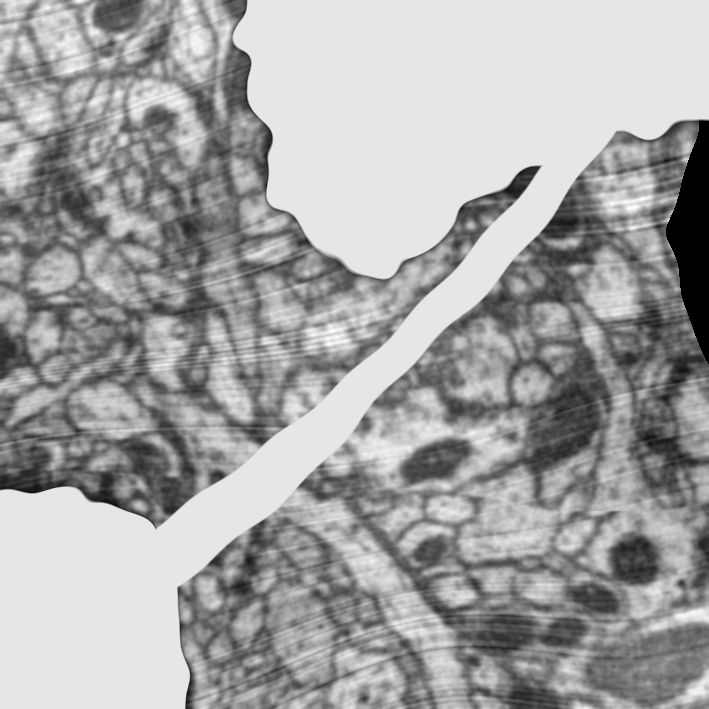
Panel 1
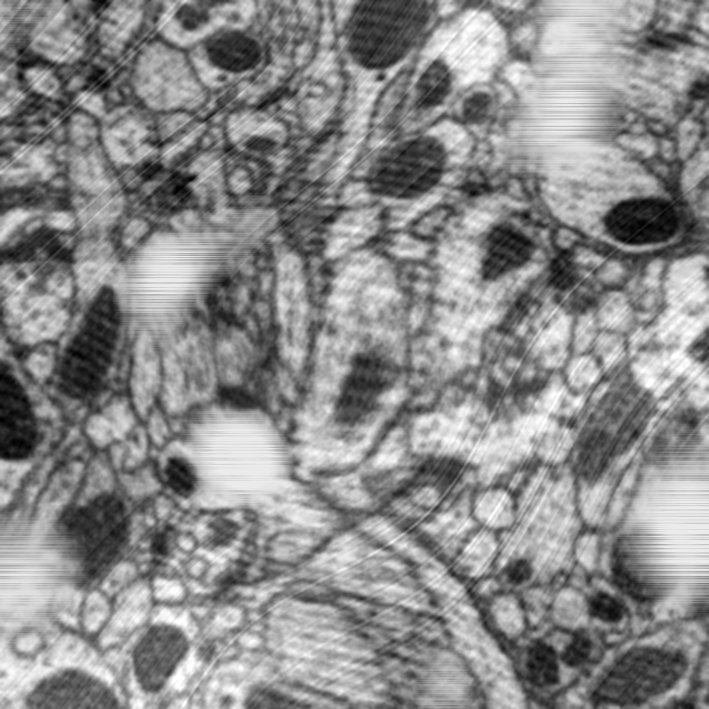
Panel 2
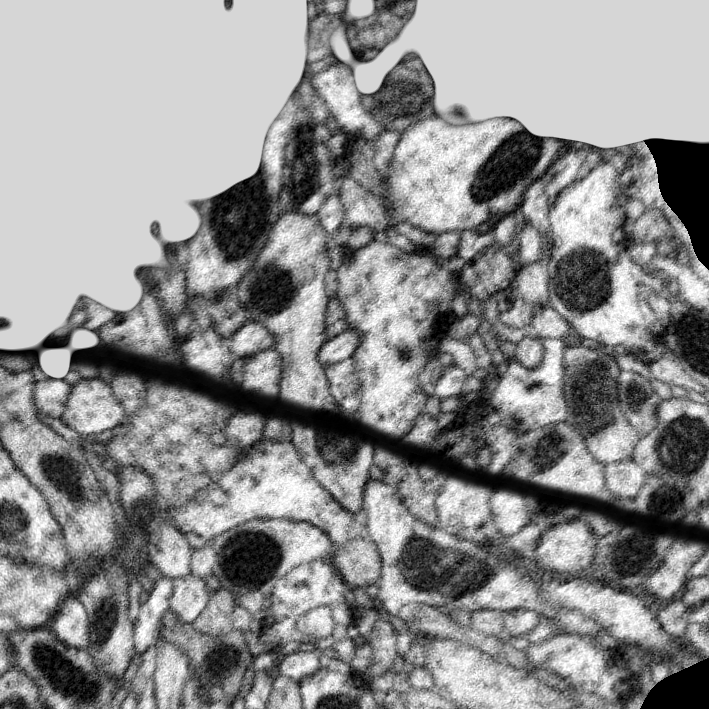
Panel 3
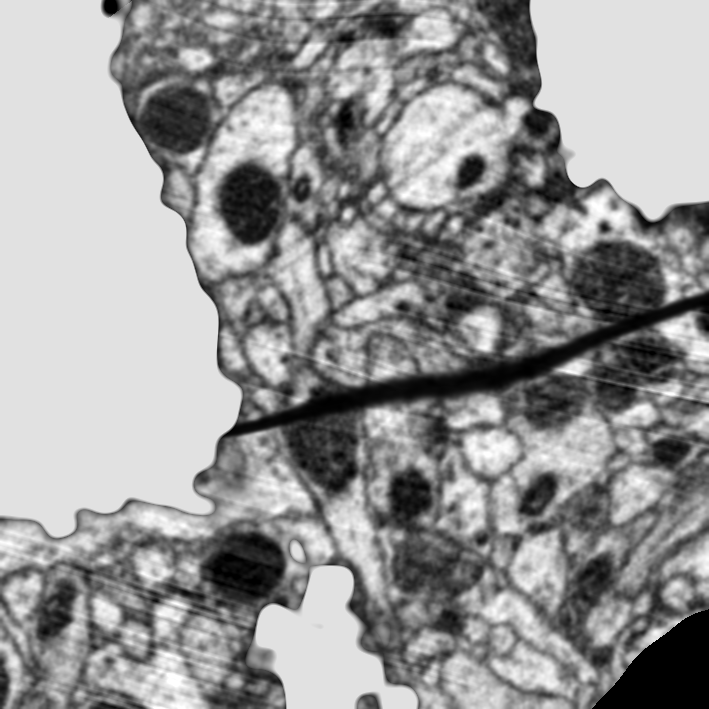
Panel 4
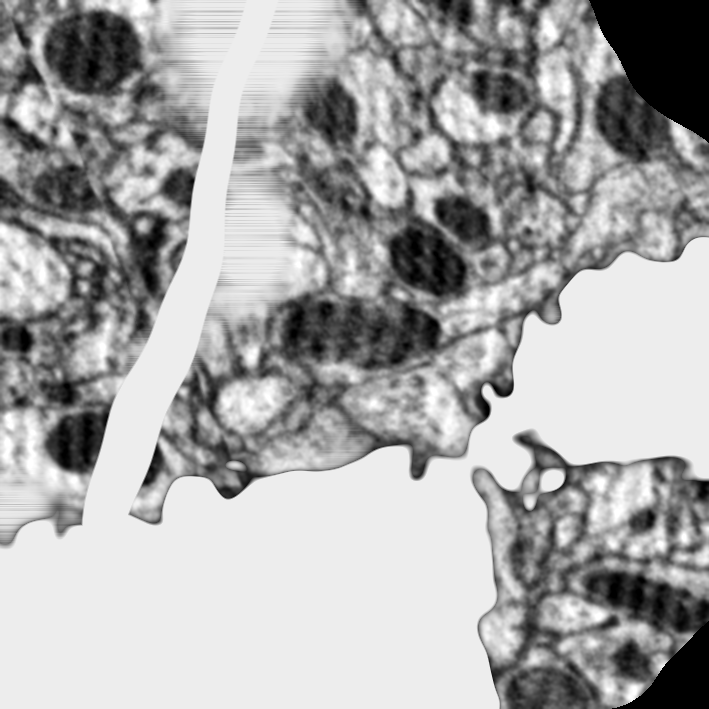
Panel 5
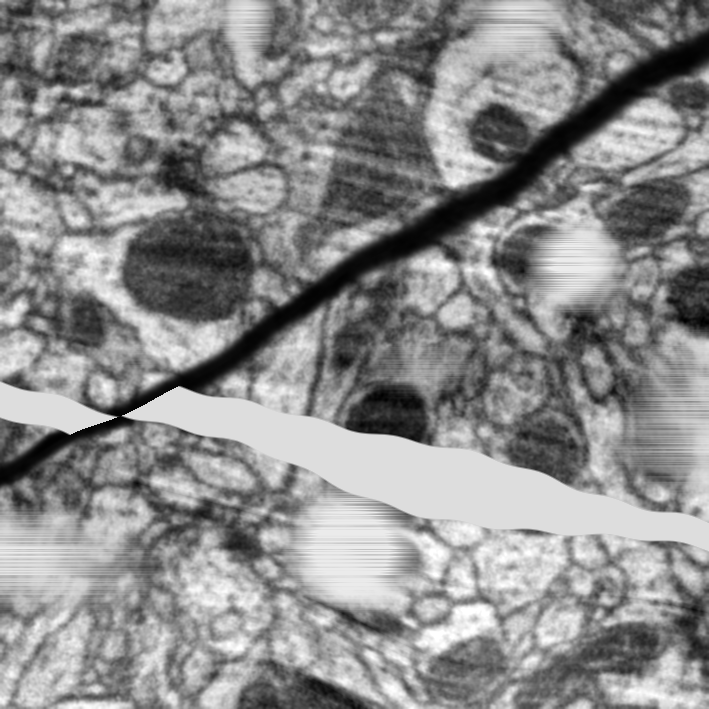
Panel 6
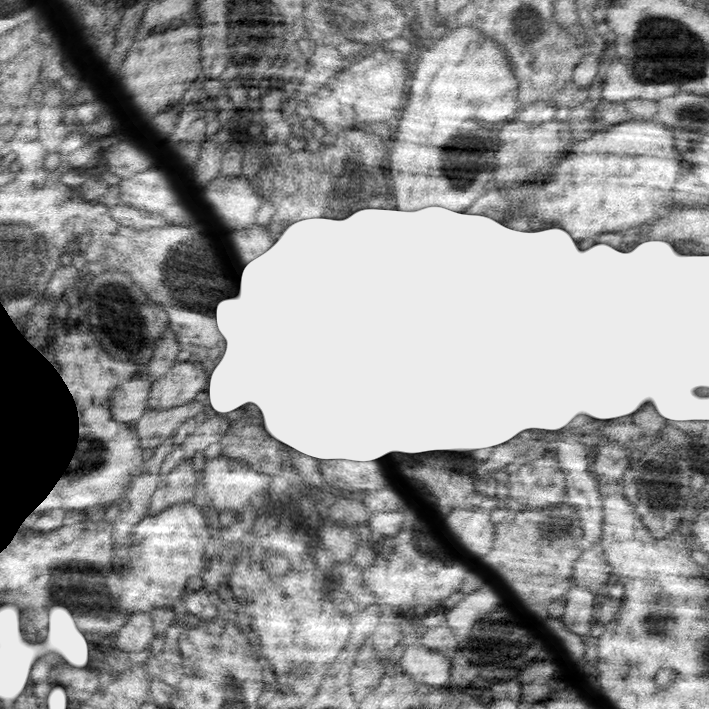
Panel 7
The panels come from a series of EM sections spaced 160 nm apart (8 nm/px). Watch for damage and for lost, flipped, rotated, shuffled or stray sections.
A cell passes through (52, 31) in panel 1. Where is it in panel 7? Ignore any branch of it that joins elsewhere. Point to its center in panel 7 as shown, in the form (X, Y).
(158, 71)

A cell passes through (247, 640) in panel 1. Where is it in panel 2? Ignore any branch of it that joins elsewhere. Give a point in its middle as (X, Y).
(352, 565)

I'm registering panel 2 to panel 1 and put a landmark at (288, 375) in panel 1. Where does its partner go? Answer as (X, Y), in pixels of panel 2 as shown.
(394, 418)

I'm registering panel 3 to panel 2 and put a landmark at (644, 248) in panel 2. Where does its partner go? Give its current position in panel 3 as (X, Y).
(521, 196)

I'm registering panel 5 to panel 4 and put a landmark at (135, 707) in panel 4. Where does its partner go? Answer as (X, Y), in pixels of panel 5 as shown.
(656, 501)

